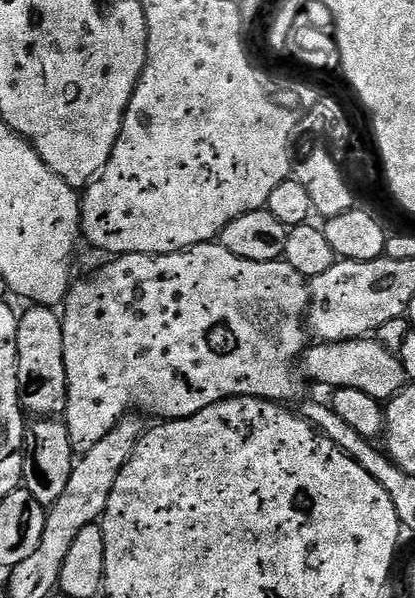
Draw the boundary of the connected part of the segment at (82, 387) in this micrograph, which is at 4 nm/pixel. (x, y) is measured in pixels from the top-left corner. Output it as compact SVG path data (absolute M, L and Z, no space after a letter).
M208 243L184 249L181 253L124 253L108 260L104 269L96 271L84 281L76 280L67 290L67 299L61 306L63 318L63 338L65 339L65 371L67 372L67 412L65 420L71 446L76 454L82 455L97 447L113 427L128 416L130 409L144 409L155 419L180 421L186 417L205 411L205 407L231 397L260 397L262 401L280 403L298 402L304 396L304 378L301 376L300 361L309 348L309 310L311 307L311 286L308 278L282 259L277 261L254 261L233 255L223 245Z

